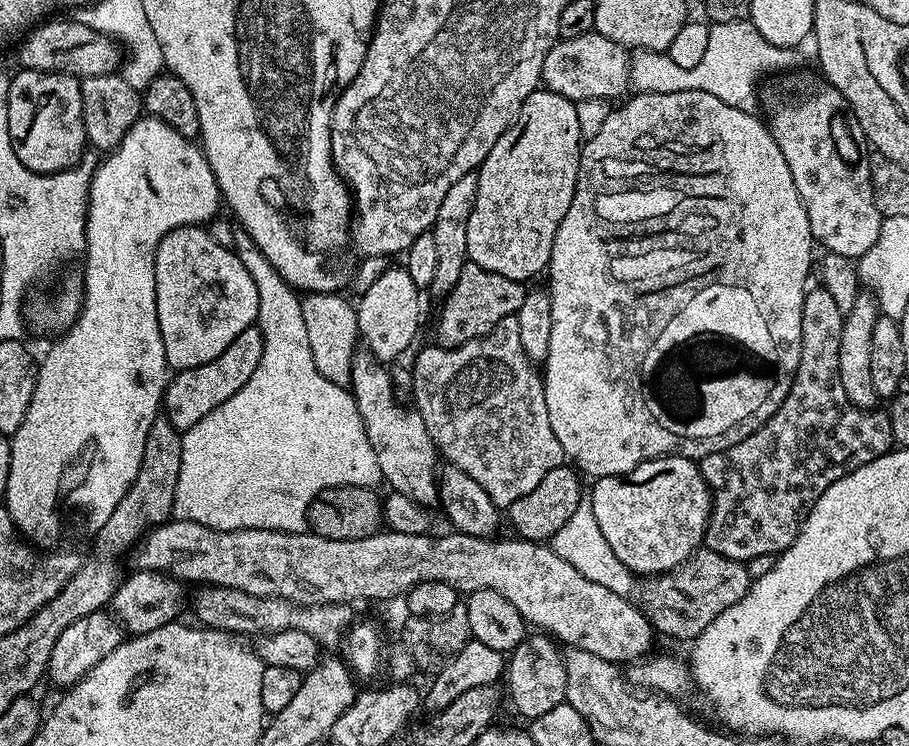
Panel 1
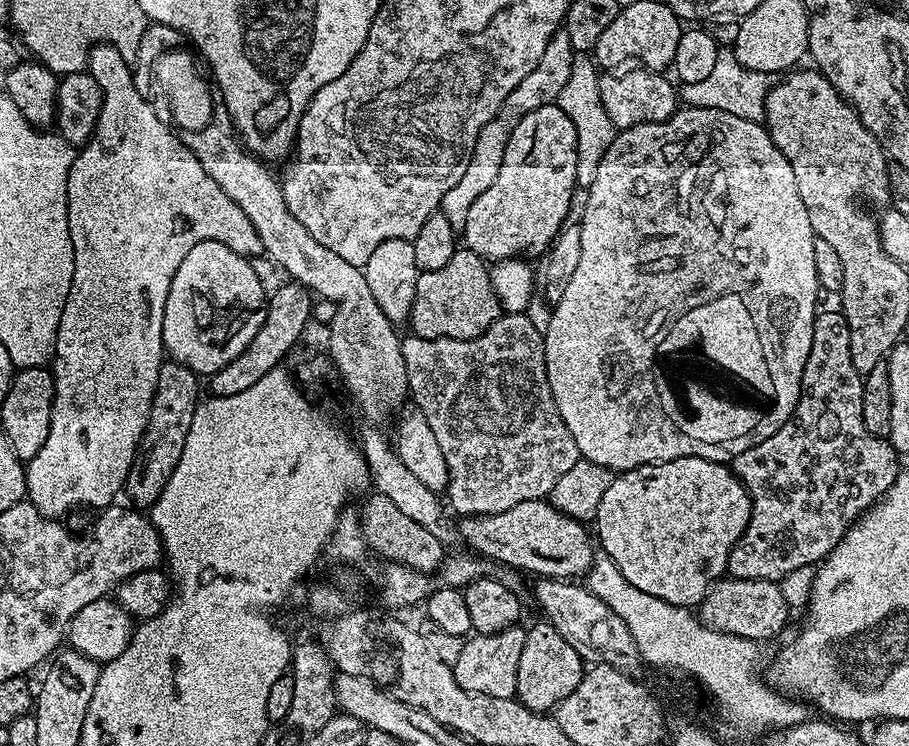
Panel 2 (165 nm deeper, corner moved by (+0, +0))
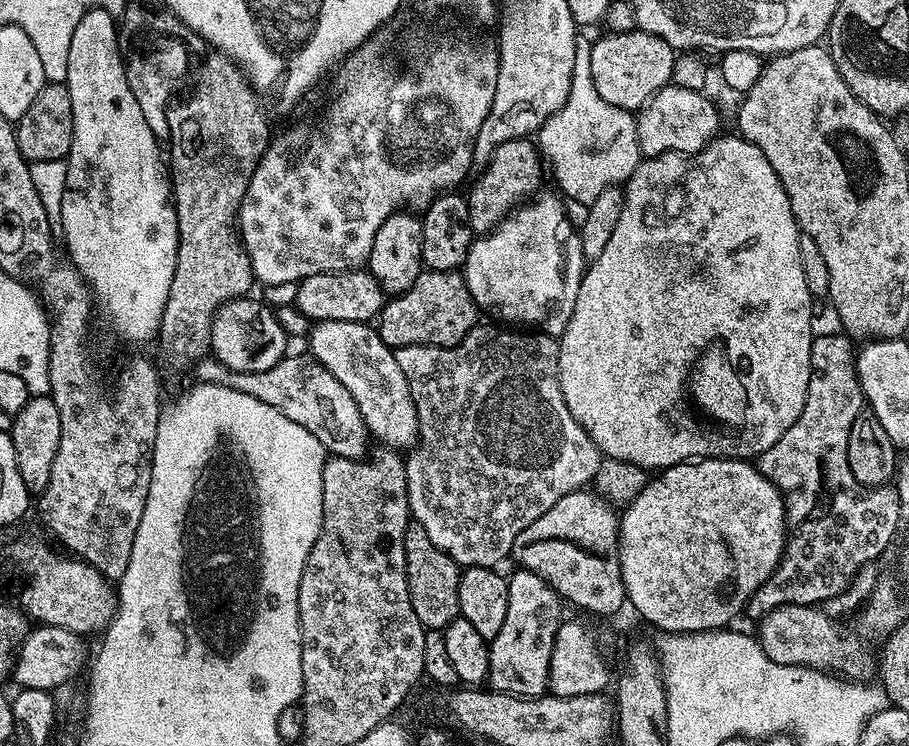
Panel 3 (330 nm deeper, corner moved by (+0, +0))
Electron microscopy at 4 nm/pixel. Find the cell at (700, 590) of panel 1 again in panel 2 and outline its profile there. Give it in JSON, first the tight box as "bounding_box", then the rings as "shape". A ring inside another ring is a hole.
{"bounding_box":[698,578,790,642],"shape":[[[721,578],[698,605],[699,618],[706,626],[753,642],[774,639],[787,626],[788,614],[790,607],[783,598],[779,583],[774,580]]]}

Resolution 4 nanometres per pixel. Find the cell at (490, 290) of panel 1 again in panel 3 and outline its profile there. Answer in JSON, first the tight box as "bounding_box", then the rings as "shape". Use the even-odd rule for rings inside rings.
{"bounding_box":[378,271,478,349],"shape":[[[421,271],[420,276],[410,286],[410,290],[393,295],[380,309],[378,331],[382,342],[390,349],[411,344],[432,344],[435,348],[449,348],[470,329],[477,327],[478,309],[463,275],[455,272]]]}

